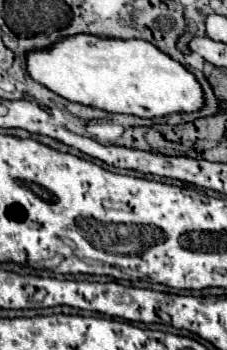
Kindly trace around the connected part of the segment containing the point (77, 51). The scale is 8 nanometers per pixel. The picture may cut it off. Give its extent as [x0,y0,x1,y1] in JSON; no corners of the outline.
[27,34,205,118]

